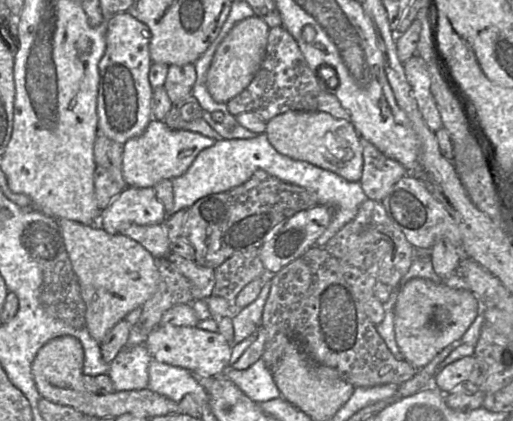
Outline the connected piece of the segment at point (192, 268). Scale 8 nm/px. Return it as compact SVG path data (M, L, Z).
M172 252L167 256L167 259L190 281L194 301L206 300L213 295L214 269L201 266L195 260L185 259Z

